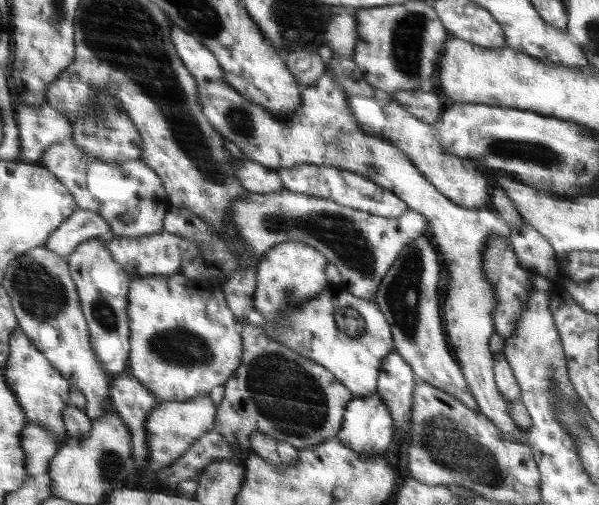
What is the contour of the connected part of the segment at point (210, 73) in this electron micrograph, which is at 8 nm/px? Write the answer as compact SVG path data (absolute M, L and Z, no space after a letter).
M172 26L172 38L186 69L196 79L205 116L237 155L274 170L303 163L346 169L393 190L409 209L429 219L432 235L439 252L446 259L445 269L450 275L445 304L446 333L461 359L469 389L477 400L479 411L494 422L506 438L516 438L528 444L526 430L513 421L509 413L509 401L497 388L496 374L493 372L495 359L490 343L496 334L493 321L496 319L498 299L493 283L482 265L491 240L496 237L510 240L512 229L509 224L501 217L496 217L495 212L488 207L466 209L450 201L414 165L405 150L388 140L366 133L354 117L344 86L333 74L325 72L317 83L302 89L302 101L294 115L278 119L262 104L252 102L238 93L225 78L224 68L218 63L217 57L193 34Z

